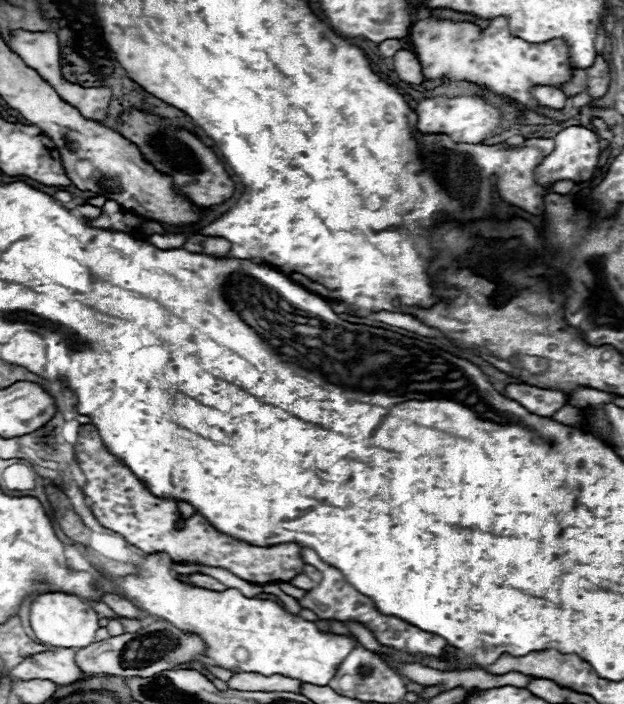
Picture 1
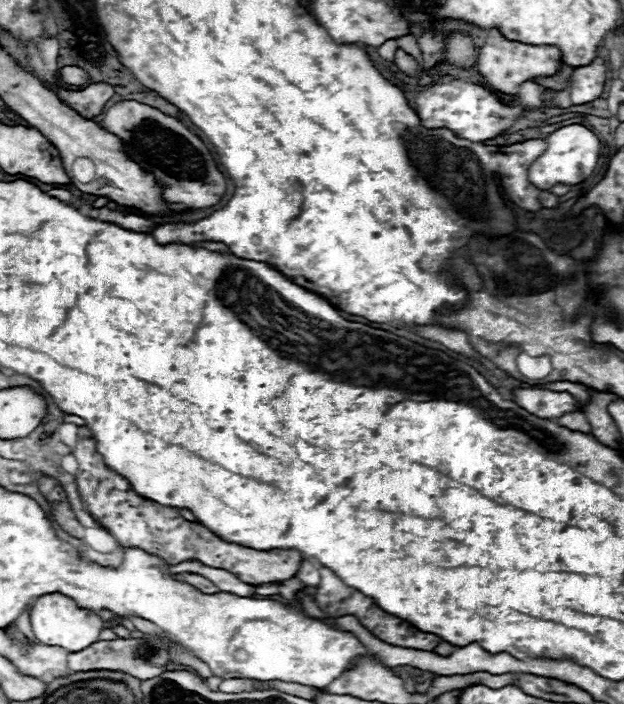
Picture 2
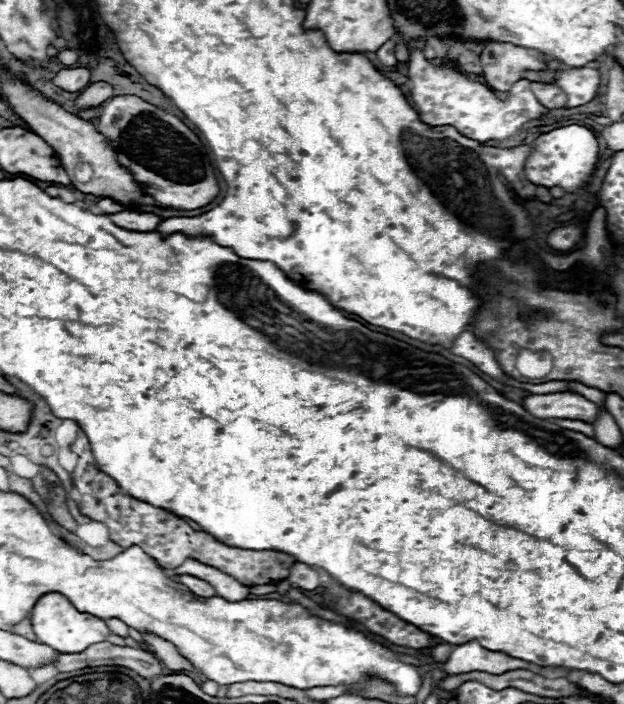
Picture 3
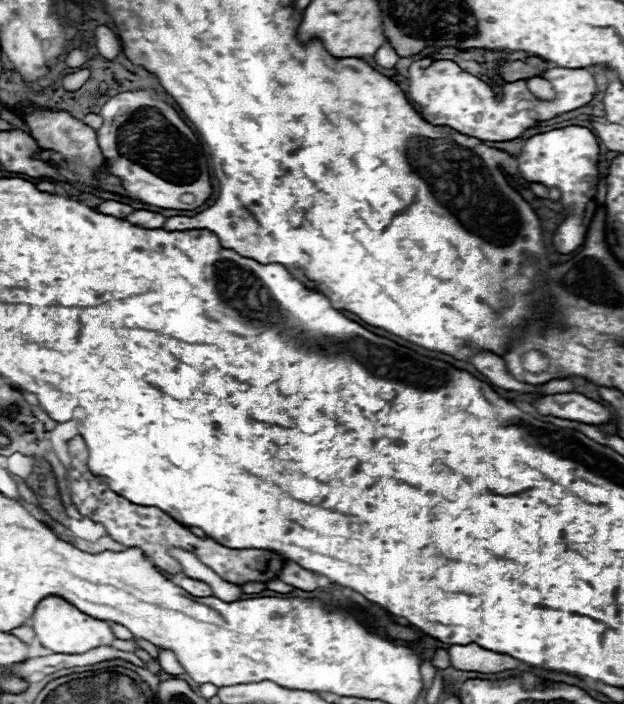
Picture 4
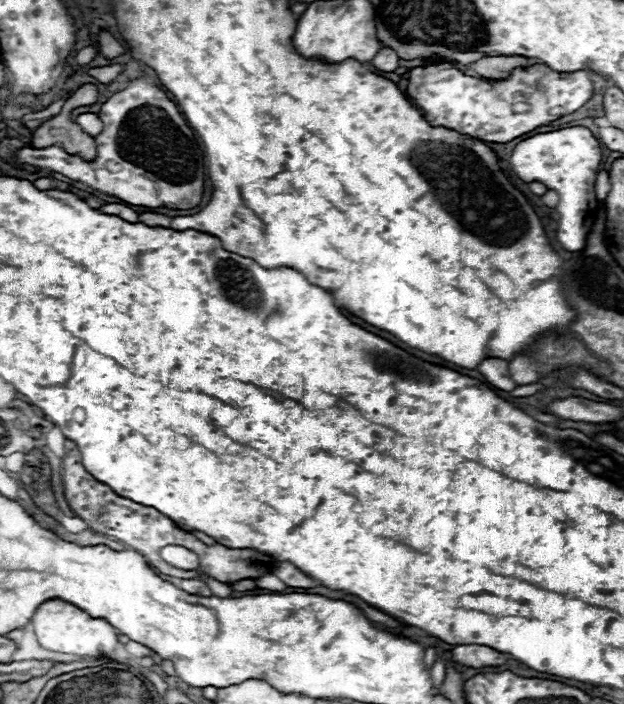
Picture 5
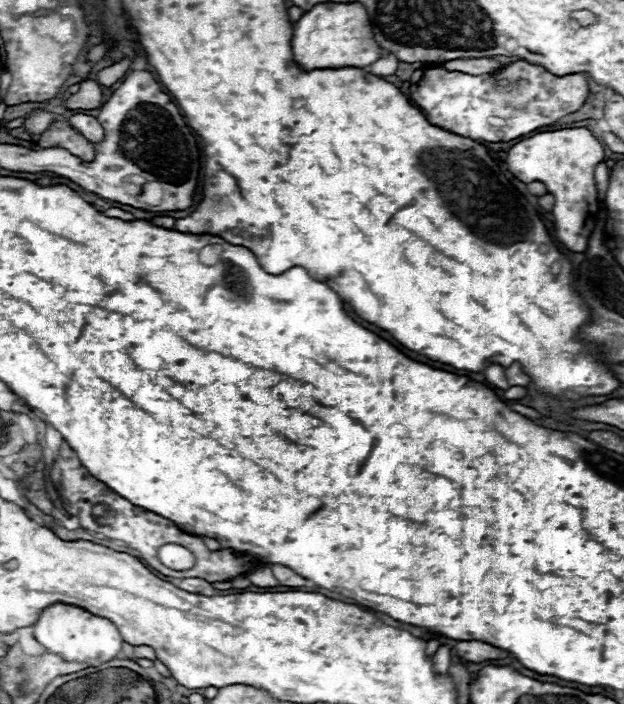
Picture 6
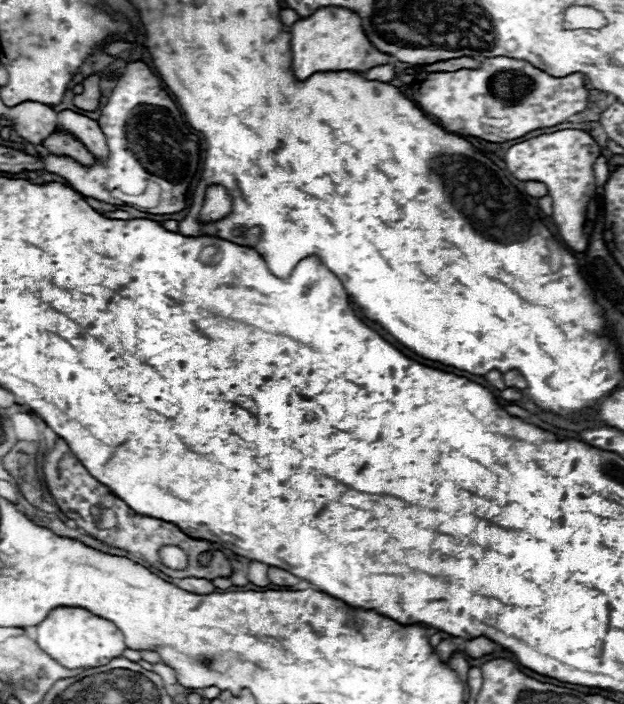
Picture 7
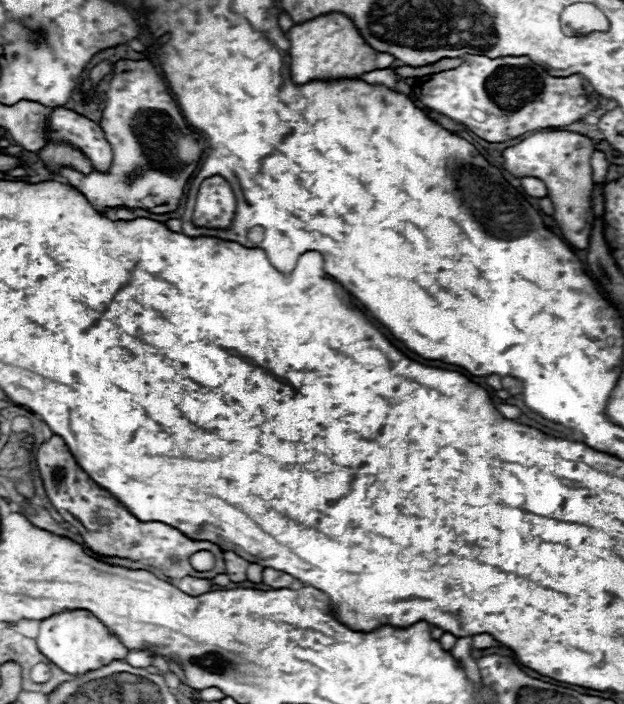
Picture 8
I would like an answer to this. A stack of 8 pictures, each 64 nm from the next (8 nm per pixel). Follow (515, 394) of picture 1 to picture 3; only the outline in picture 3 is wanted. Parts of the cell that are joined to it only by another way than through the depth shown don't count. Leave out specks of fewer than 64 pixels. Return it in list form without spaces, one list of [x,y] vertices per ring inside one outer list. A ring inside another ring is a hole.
[[[528,394],[522,406],[536,418],[580,418],[592,422],[596,418],[596,404],[580,394]]]

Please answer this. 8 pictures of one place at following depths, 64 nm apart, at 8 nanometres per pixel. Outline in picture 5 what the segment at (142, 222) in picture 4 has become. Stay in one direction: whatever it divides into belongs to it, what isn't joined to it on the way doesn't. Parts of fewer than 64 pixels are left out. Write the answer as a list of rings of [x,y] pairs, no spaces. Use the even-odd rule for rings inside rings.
[[[142,212],[138,216],[140,222],[144,222],[146,226],[162,226],[162,228],[168,228],[170,226],[170,218],[168,216],[162,216],[162,214],[154,214],[154,212]]]

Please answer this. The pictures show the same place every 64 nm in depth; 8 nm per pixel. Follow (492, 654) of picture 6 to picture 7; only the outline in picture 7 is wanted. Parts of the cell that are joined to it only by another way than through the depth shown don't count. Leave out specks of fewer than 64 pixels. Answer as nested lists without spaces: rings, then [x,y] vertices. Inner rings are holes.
[[[474,638],[474,640],[468,640],[464,644],[464,650],[462,652],[466,656],[470,656],[470,658],[482,658],[482,656],[492,654],[496,650],[498,650],[498,646],[494,642],[490,642],[488,638]]]

